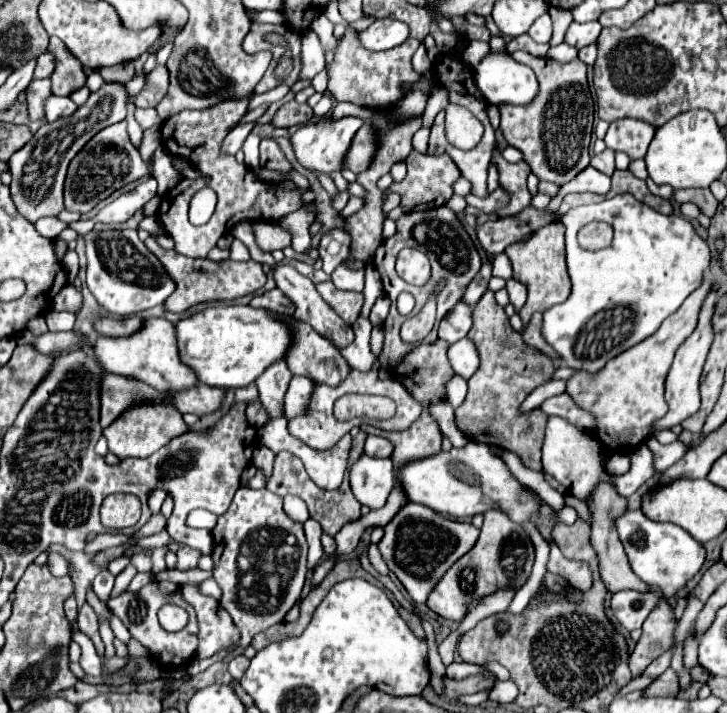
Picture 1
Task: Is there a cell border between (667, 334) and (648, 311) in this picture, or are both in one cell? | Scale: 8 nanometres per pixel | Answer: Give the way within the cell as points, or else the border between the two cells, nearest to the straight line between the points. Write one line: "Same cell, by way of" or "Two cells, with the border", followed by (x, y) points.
Two cells, with the border (615, 357), (657, 333), (662, 323), (672, 313), (678, 311), (682, 303), (690, 296), (690, 293), (693, 293), (699, 287)

